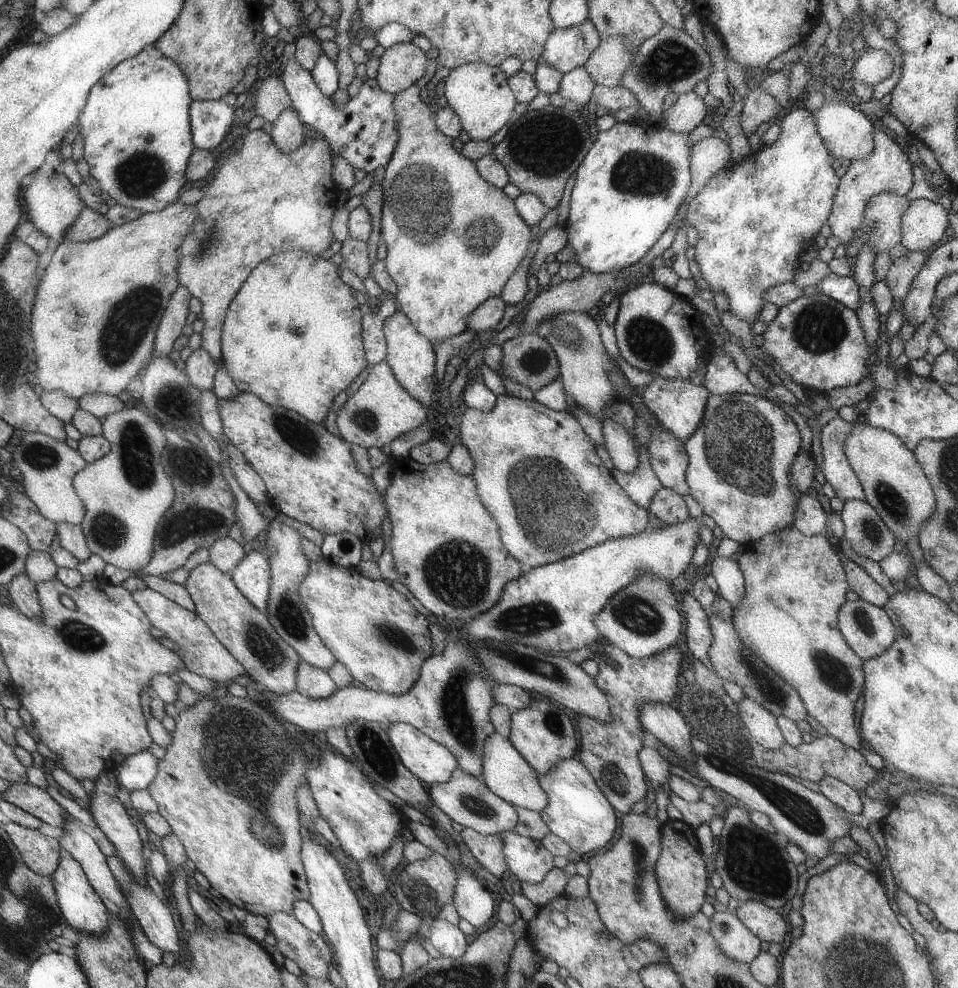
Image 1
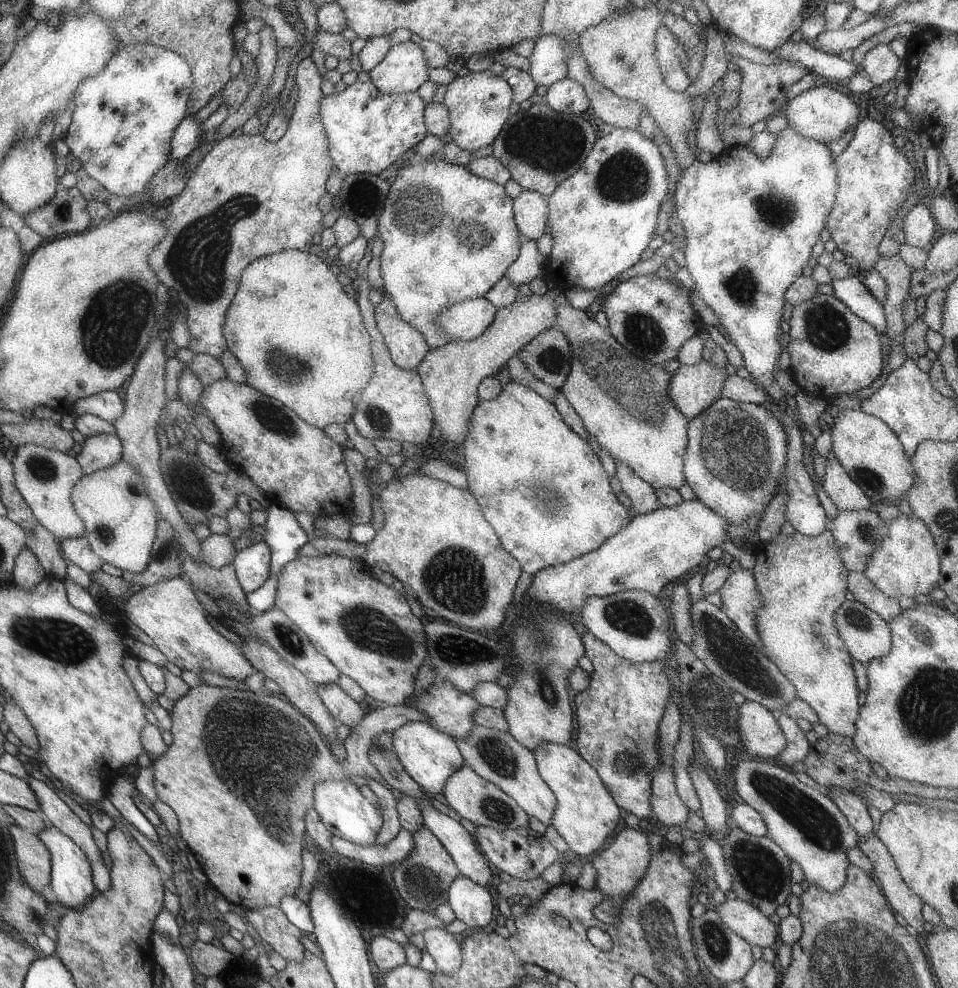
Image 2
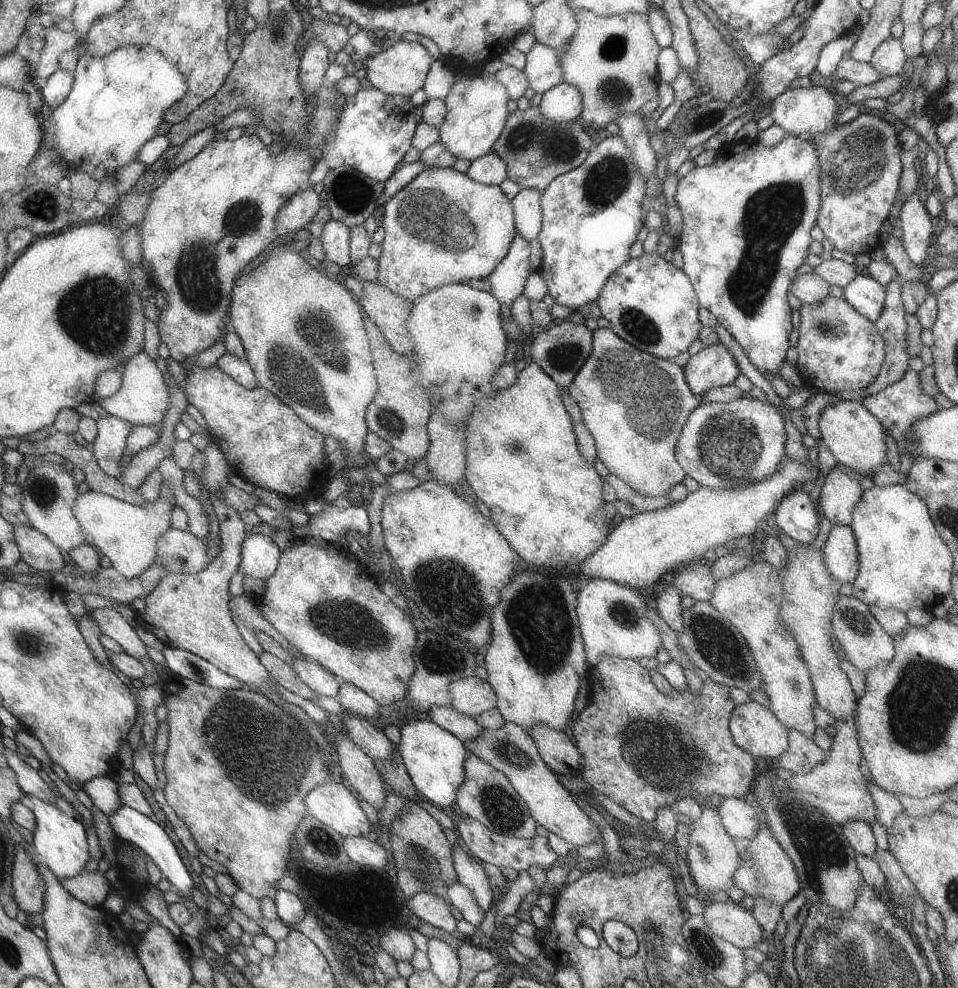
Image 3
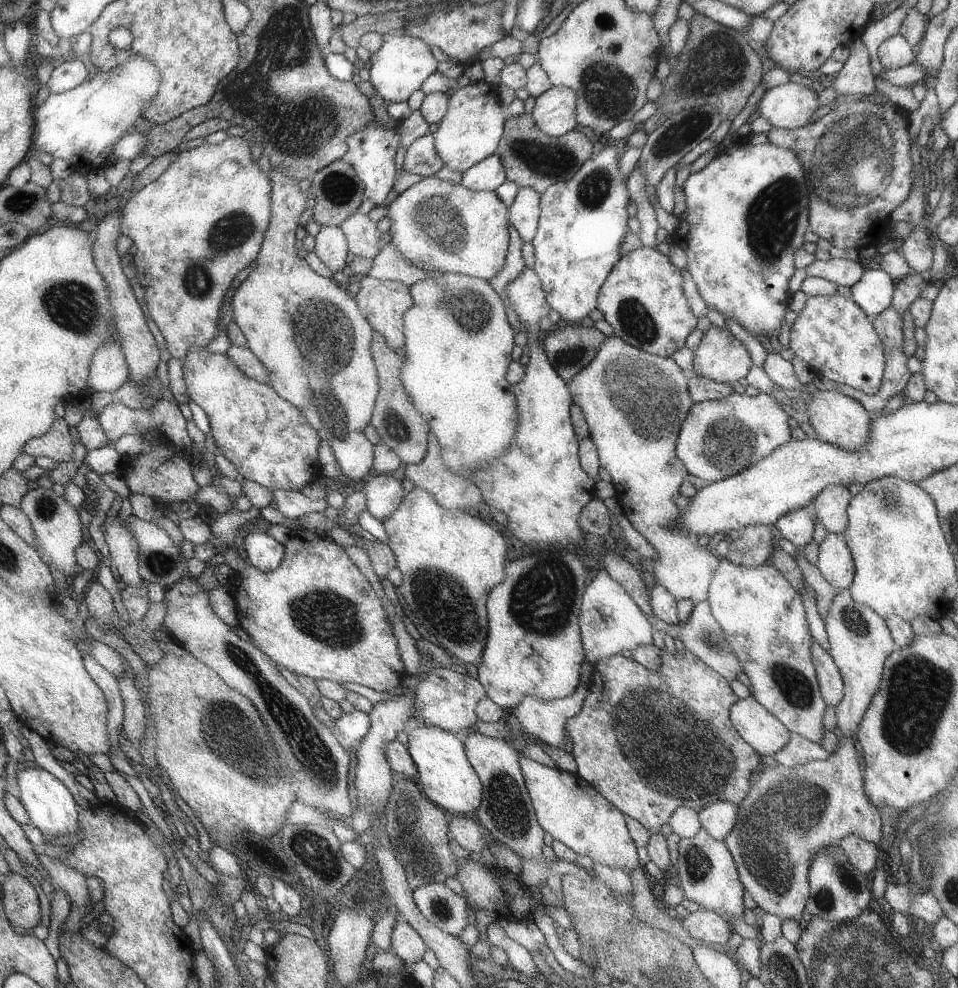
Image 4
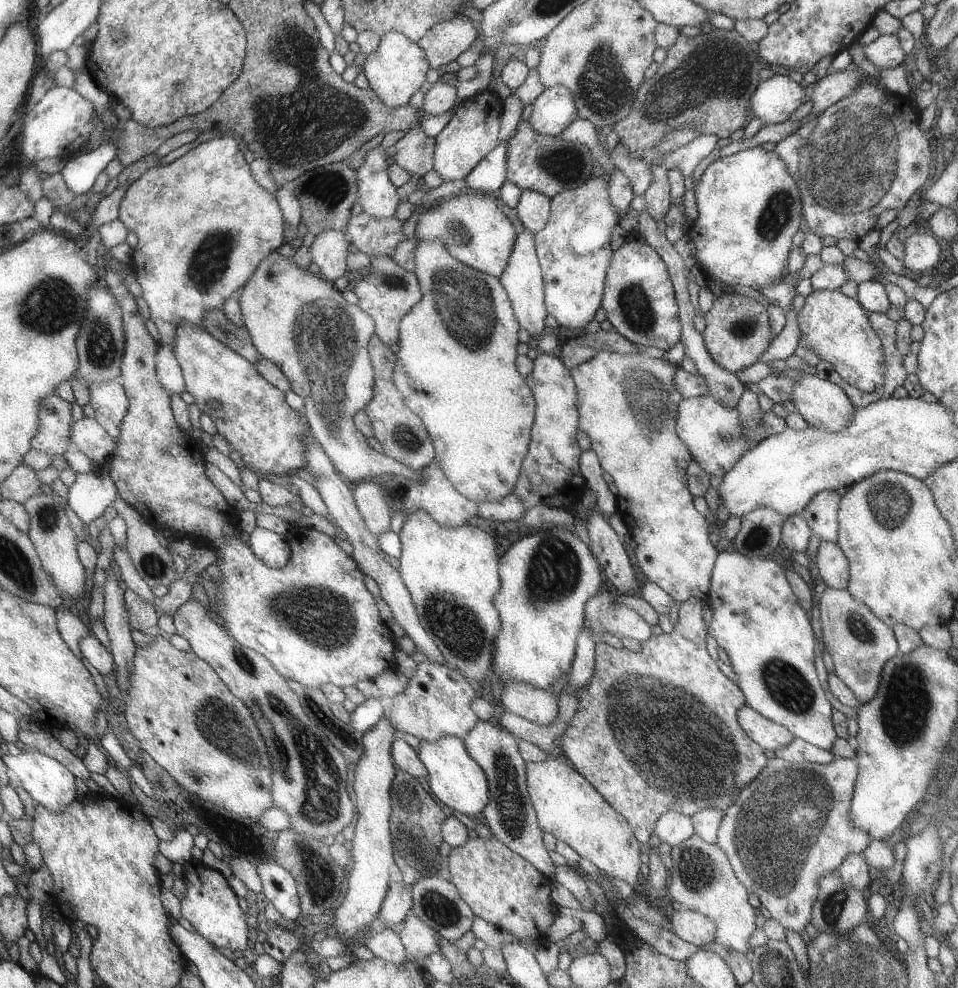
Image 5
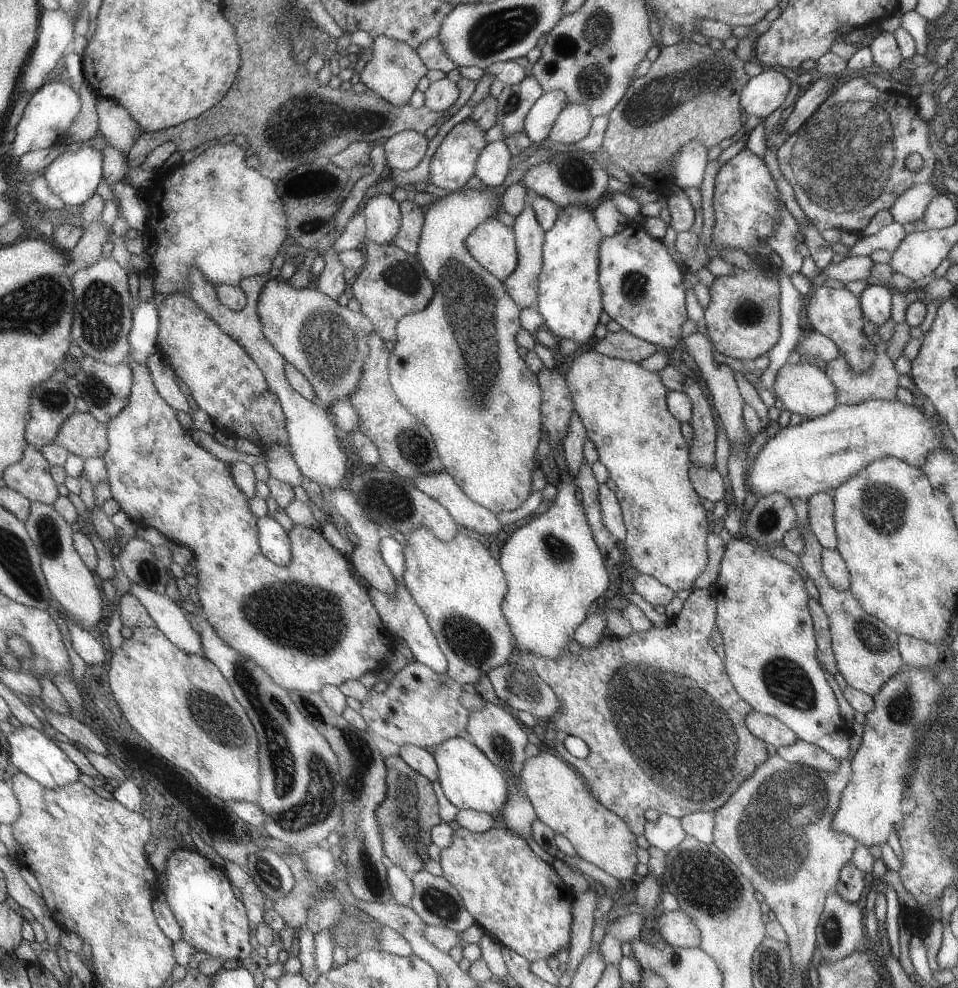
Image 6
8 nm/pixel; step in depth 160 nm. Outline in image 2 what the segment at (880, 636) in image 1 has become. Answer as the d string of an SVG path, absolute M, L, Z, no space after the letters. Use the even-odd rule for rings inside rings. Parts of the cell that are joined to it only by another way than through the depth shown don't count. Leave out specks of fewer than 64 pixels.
M855 600L840 605L836 628L841 628L853 660L865 666L868 660L885 656L891 646L888 621Z

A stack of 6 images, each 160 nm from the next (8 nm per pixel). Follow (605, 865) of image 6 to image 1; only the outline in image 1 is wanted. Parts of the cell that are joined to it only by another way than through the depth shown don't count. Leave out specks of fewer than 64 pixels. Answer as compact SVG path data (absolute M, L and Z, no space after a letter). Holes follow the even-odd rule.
M499 733L489 736L483 746L482 782L498 797L516 807L540 812L548 803L548 796L540 787L538 774L531 765L513 748L508 737L502 737Z

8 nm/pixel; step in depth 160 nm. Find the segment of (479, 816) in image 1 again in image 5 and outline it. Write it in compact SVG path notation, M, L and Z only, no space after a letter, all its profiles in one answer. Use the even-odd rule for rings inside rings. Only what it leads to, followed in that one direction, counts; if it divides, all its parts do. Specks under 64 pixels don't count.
M477 719L471 731L463 738L464 747L468 755L484 769L488 777L489 798L488 803L482 808L481 814L485 818L485 825L492 836L504 844L517 856L524 857L533 868L543 876L553 881L556 865L543 847L539 821L533 808L531 797L527 789L527 764L518 751L518 739L501 730L497 721L482 721Z

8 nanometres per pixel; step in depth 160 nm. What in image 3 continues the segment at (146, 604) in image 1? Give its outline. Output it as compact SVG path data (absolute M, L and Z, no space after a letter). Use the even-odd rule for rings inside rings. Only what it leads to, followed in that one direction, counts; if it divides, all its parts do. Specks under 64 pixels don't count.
M222 496L214 500L213 507L219 520L220 538L222 548L215 560L198 573L169 573L155 587L155 590L143 599L147 602L147 609L141 614L143 622L153 626L158 636L167 644L176 649L183 649L204 658L218 666L223 672L232 674L256 688L257 692L267 695L274 703L281 705L294 719L299 719L301 724L312 734L312 739L318 744L317 749L324 752L324 759L330 761L338 753L331 740L330 731L317 724L309 717L302 707L296 703L287 703L275 690L276 682L267 672L267 668L261 664L257 654L249 648L245 638L241 636L235 620L229 612L229 600L232 599L230 582L233 576L239 572L242 561L242 544L249 535L248 525L241 520L237 509L231 507L222 500Z

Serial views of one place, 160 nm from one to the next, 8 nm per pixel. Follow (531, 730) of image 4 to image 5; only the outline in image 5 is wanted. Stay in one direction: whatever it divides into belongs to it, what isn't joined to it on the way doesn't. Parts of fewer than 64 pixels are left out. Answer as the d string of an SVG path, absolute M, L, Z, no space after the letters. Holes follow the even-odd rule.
M506 683L500 696L506 712L511 712L539 726L549 726L559 716L559 698L550 691L525 683Z

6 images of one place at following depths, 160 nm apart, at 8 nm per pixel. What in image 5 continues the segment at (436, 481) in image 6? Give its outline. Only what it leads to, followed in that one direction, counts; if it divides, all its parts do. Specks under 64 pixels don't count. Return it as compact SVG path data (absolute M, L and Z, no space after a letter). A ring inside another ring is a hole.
M276 251L271 252L271 254L260 264L260 267L253 273L253 276L251 276L249 282L241 291L239 300L242 306L246 327L251 333L255 346L260 350L265 360L274 362L281 368L292 384L292 391L303 398L305 404L304 413L311 424L313 436L323 445L325 452L332 458L336 469L351 482L356 483L363 482L364 480L371 480L377 478L377 476L387 478L387 476L397 475L406 476L410 479L418 479L420 470L416 471L410 469L406 464L387 456L384 452L382 453L374 449L369 442L368 436L365 436L365 433L361 432L361 429L357 428L356 425L356 414L359 411L365 411L368 404L371 403L376 396L376 372L372 361L372 353L369 348L370 340L377 334L375 319L368 312L365 312L359 304L353 305L347 302L347 300L343 298L342 292L339 292L331 281L323 278L321 275L316 276L316 274L312 274L307 269L303 269L301 266L295 264L291 257L281 256L281 254Z

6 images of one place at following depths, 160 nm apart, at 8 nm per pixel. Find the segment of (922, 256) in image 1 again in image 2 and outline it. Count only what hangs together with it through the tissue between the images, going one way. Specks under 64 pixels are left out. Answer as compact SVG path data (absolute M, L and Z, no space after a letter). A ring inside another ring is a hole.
M895 254L890 257L881 257L877 260L875 270L883 278L886 284L884 298L884 316L886 318L886 330L883 334L884 354L890 350L889 345L893 342L902 345L905 326L901 319L901 306L909 295L909 276L911 270L903 260Z

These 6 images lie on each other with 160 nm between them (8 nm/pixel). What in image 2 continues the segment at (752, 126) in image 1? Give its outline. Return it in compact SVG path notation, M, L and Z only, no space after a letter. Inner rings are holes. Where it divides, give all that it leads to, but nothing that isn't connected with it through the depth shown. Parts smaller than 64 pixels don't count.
M739 56L730 57L730 60L739 65L740 75L743 77L738 86L740 93L737 108L740 110L740 124L737 126L739 127L747 128L754 122L775 114L787 102L785 97L787 88L803 76L803 71L795 68L798 66L788 66L785 59L771 65L758 65Z

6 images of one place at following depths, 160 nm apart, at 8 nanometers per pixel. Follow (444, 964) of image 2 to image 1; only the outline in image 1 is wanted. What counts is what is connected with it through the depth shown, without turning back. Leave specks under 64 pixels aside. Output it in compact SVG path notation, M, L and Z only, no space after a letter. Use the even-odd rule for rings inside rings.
M433 918L429 921L429 944L436 948L441 957L456 959L459 955L464 953L468 946L465 935L457 925L453 925L444 919Z

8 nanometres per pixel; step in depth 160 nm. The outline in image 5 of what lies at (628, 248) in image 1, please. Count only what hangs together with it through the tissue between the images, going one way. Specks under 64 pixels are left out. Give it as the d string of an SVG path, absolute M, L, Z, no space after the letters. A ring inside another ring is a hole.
M591 175L582 185L553 195L548 222L533 235L535 254L542 272L544 305L559 326L585 328L593 319L603 295L604 280L610 266L611 230L619 220L608 197L608 183Z

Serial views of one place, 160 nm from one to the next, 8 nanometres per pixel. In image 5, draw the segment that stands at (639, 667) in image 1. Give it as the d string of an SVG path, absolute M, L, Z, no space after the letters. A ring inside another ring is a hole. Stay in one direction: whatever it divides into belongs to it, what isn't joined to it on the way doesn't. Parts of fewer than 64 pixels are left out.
M691 598L680 603L677 622L675 622L672 632L670 634L661 633L656 636L650 636L643 643L640 643L641 650L638 653L631 652L625 648L616 649L603 642L595 644L593 676L584 687L580 687L576 692L578 696L577 708L573 716L567 721L561 734L561 757L566 762L569 762L573 768L576 768L577 772L581 773L581 776L584 776L585 780L588 780L589 784L592 784L593 788L596 788L597 792L618 813L621 813L621 816L625 817L625 820L633 828L636 839L640 840L642 845L654 834L656 820L664 812L675 811L691 816L694 812L707 807L725 811L727 807L735 802L739 792L760 774L765 764L768 764L760 745L749 740L747 733L740 727L740 723L736 719L736 712L744 703L744 693L719 671L717 664L709 656L706 634L707 627L702 619L702 601ZM643 724L645 724L645 764L643 764Z

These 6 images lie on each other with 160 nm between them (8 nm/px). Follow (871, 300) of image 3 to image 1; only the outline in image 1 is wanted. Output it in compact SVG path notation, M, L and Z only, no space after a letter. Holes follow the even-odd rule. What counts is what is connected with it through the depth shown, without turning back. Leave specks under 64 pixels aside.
M829 273L816 283L821 293L836 301L841 301L847 308L857 310L860 306L860 291L853 277L842 277Z

